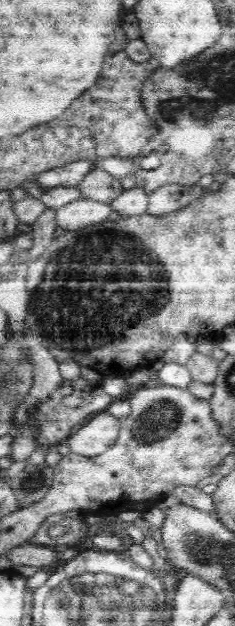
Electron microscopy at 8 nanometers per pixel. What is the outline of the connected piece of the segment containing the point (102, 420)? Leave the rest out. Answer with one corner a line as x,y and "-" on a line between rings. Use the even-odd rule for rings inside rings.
104,410
77,427
66,442
70,452
95,457
107,451
117,441
121,427
121,419

